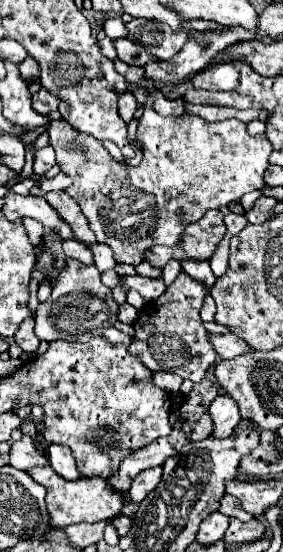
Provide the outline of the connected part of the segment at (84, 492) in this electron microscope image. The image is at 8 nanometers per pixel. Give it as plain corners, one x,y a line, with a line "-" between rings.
36,466
28,470
28,474
32,476
32,480
36,480
38,484
46,488
46,508
52,520
52,528
66,528
70,524
80,524
80,522
112,520
114,516
120,514
122,504
128,500
128,496
116,494
114,490
110,490
106,480
98,476
68,482
62,476
56,476
56,472
52,472
52,466
42,466
42,468

